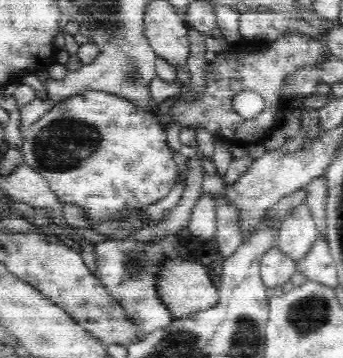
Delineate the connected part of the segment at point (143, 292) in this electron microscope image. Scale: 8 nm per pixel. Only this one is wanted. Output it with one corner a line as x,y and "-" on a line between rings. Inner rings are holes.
166,234
159,240
138,241
134,238
106,240
95,244
94,255
96,276
112,293
112,296
127,312
127,317
135,322
143,333
150,334
158,329
166,329
172,323
173,315
157,295
155,275
157,265
164,254
178,253
182,241
177,234

